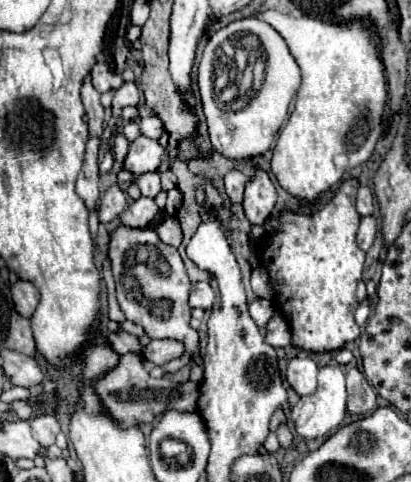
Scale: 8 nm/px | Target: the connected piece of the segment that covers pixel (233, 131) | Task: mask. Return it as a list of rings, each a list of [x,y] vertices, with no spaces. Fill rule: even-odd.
[[[242,18],[214,32],[214,36],[206,42],[206,48],[198,64],[198,90],[202,98],[212,148],[228,160],[246,160],[262,156],[270,148],[280,126],[286,122],[288,106],[298,86],[300,86],[300,68],[292,58],[284,38],[270,24],[260,22],[256,18]],[[252,36],[258,42],[256,48],[264,48],[264,52],[268,54],[268,68],[252,68],[252,80],[264,80],[264,84],[256,84],[260,86],[260,92],[256,92],[256,96],[238,96],[236,92],[230,98],[230,102],[226,102],[220,96],[212,96],[212,60],[216,60],[216,48],[224,48],[224,44],[232,46],[242,40],[246,40],[248,44]]]

